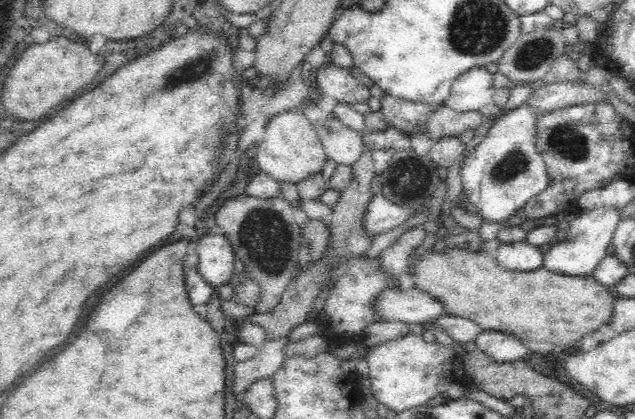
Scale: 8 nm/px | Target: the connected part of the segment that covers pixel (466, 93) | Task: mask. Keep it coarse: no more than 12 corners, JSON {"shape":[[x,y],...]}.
{"shape":[[485,68],[461,73],[445,105],[459,113],[493,102],[493,75]]}

